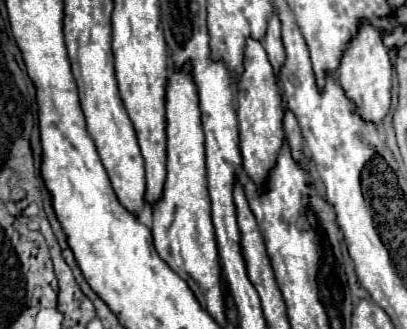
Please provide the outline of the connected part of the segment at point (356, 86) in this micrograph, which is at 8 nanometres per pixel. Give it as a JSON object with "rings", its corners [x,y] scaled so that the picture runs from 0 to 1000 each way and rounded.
{"rings":[[[887,64],[877,106],[862,119],[838,204],[833,204],[833,258],[843,264],[853,301],[872,319],[872,343],[916,380],[941,380],[946,350],[956,343],[961,325],[961,185],[956,185],[956,155],[946,149],[936,125],[936,100],[907,70]]]}

